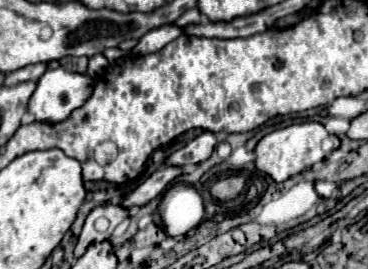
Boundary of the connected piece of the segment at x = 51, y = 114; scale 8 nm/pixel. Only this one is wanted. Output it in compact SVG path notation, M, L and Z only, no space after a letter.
M55 68L55 70L47 70L39 82L37 82L37 90L33 92L31 100L29 100L29 112L35 116L35 120L39 122L61 122L65 120L75 108L83 106L83 102L91 96L93 88L91 88L91 78L83 76L83 74L75 74L75 72L67 72L65 68Z

